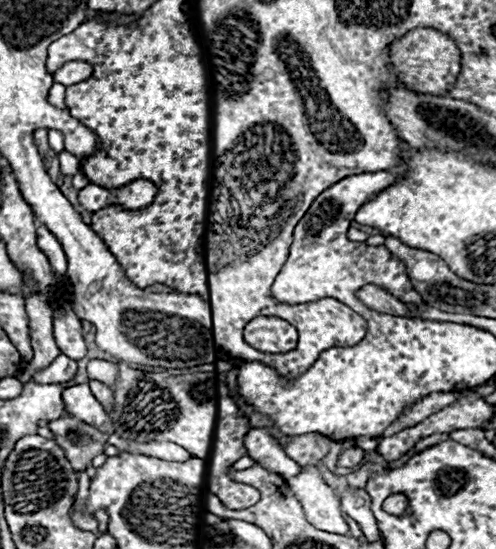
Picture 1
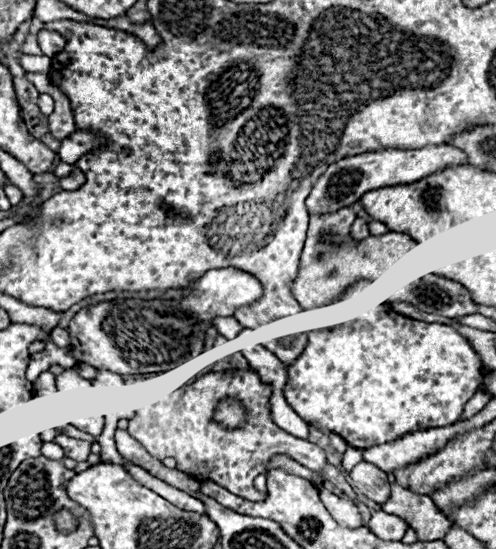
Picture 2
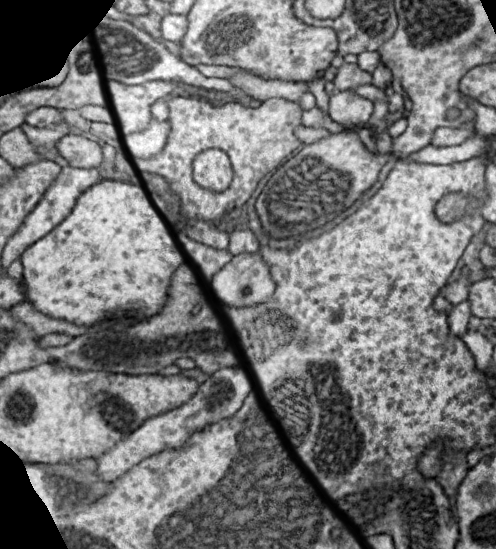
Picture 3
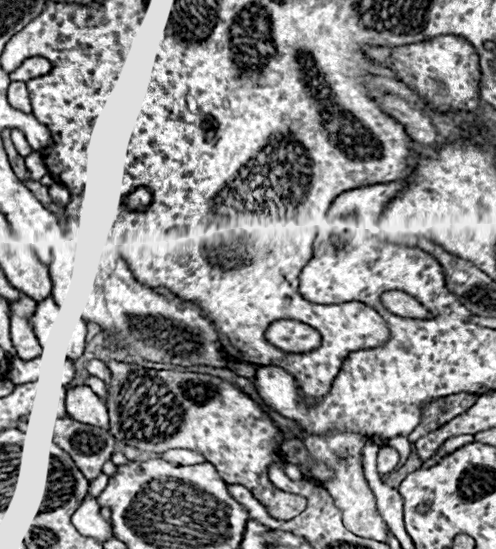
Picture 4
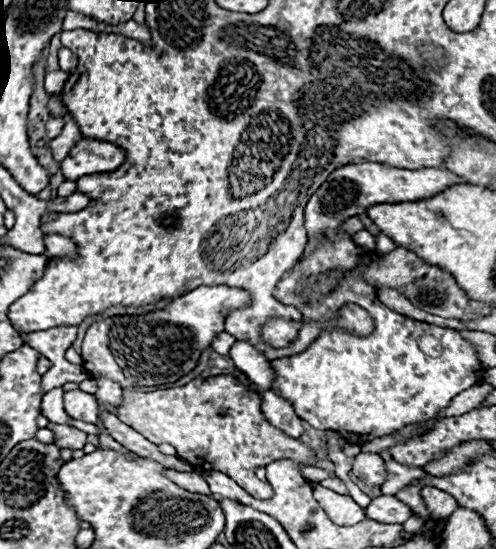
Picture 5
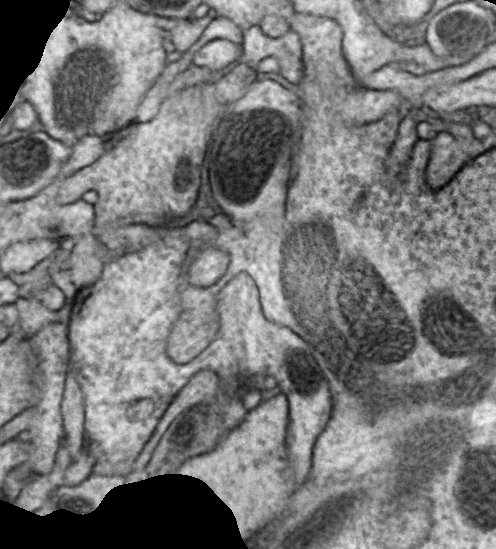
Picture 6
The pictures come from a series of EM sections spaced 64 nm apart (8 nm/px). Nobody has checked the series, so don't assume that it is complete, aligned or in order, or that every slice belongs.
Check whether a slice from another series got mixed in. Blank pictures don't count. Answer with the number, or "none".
none

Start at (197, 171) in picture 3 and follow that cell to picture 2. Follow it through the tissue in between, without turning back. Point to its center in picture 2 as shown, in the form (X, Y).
(230, 413)

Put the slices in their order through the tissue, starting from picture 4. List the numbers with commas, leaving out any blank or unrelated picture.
4, 1, 6, 5, 2, 3

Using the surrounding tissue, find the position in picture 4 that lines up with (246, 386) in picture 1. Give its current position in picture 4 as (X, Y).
(273, 389)

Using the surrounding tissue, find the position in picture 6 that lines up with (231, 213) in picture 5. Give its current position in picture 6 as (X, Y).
(336, 262)

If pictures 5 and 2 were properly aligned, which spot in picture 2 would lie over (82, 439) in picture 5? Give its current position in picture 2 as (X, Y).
(88, 453)

